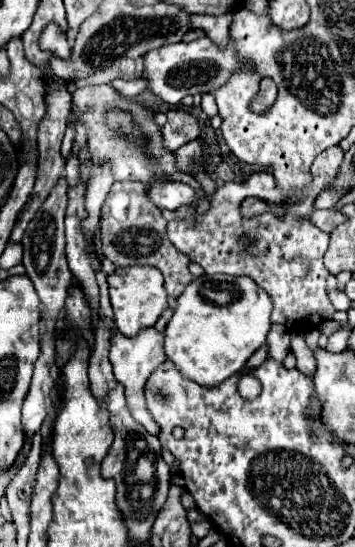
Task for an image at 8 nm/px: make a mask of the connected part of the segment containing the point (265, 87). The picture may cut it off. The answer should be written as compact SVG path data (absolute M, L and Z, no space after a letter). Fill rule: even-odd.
M262 78L260 80L260 92L258 92L258 106L254 106L256 112L264 110L270 100L276 98L276 84L272 78Z

